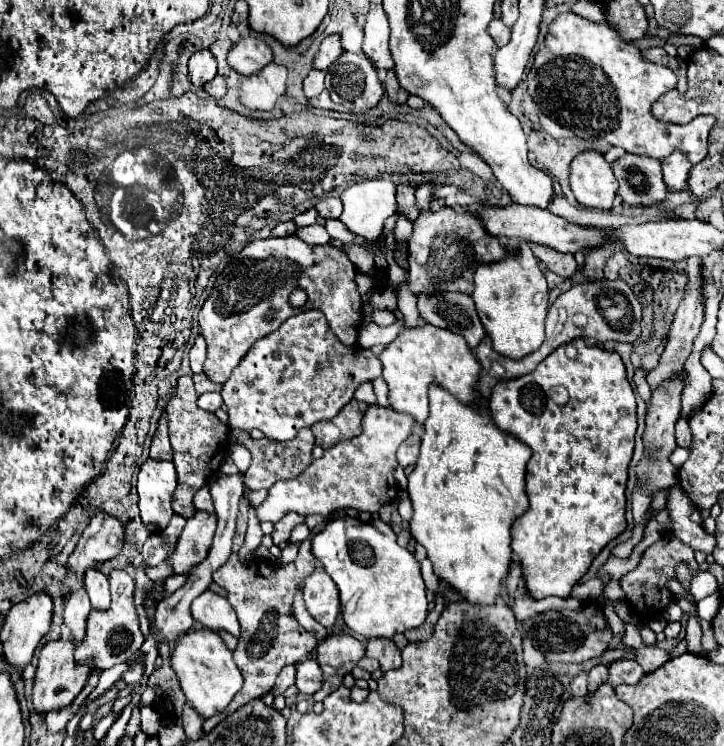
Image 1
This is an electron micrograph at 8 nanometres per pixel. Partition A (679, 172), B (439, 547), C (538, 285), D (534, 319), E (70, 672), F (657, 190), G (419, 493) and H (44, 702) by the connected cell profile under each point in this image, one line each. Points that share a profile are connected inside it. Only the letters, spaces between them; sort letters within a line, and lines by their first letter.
A
B G
C D
E H
F

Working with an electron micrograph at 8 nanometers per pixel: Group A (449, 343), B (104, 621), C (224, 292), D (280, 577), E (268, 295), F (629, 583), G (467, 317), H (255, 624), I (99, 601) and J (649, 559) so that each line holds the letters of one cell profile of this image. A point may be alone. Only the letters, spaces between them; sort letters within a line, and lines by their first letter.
A
B
C E
D H
F J
G
I

